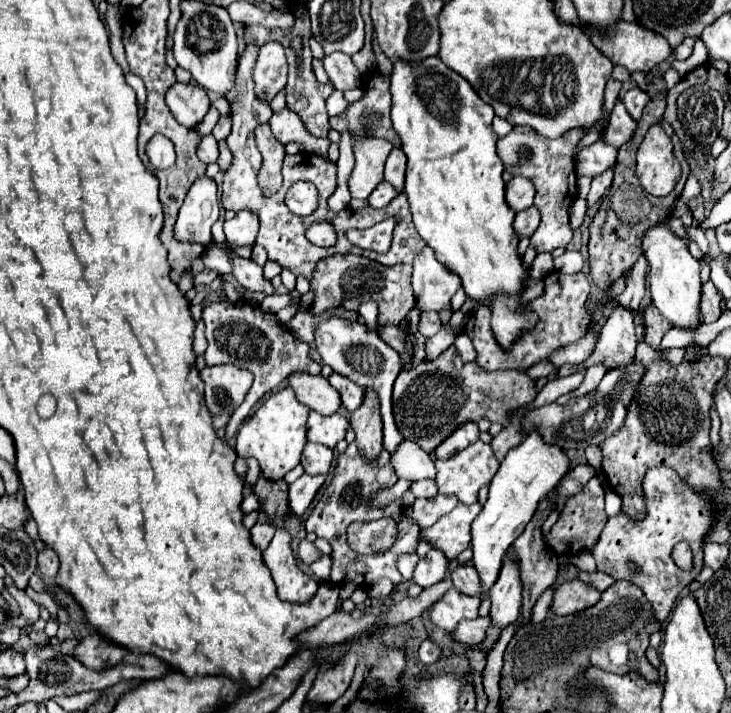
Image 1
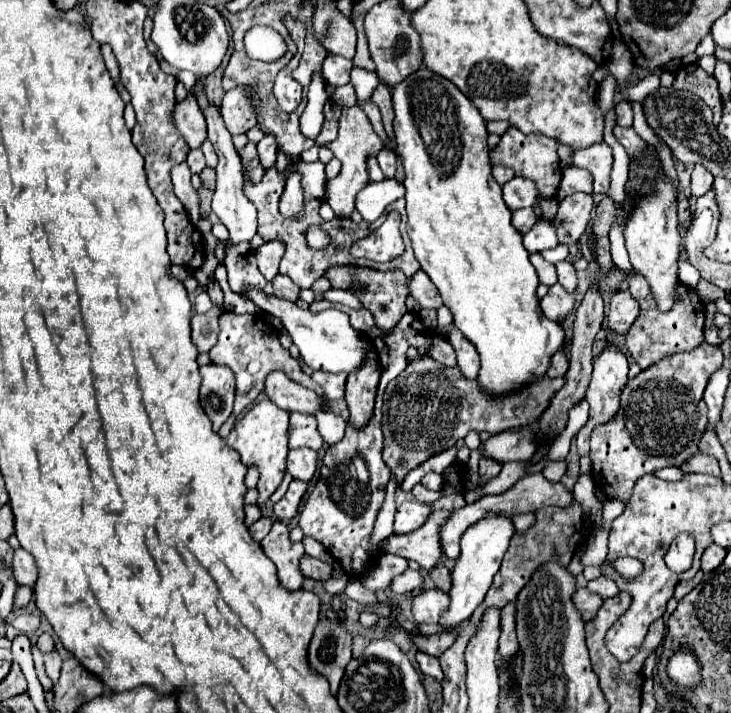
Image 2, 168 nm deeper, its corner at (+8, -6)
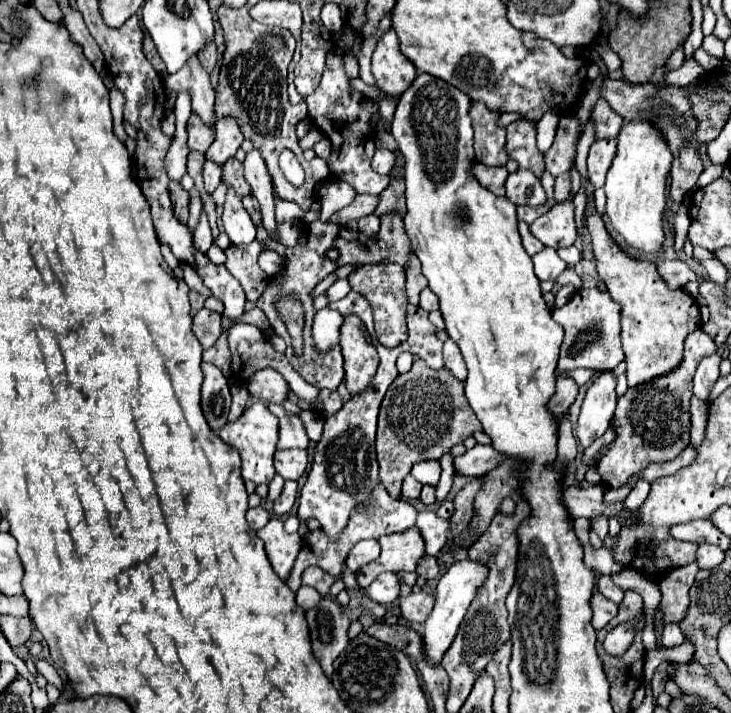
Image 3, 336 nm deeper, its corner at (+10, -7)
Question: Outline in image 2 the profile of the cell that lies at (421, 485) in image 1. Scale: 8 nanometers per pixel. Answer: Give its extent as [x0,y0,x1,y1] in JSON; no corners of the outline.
[412,484,441,504]

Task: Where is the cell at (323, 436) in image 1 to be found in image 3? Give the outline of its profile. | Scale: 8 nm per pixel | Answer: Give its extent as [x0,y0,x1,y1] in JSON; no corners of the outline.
[268,405,310,449]

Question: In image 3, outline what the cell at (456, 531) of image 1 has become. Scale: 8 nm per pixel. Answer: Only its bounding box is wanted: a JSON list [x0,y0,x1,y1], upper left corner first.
[356,527,426,589]

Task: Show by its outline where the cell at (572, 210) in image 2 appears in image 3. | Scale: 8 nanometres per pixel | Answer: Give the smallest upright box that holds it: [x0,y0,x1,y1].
[530,201,578,249]

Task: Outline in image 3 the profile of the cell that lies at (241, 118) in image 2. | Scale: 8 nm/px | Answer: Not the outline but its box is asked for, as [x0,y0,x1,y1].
[206,117,244,165]

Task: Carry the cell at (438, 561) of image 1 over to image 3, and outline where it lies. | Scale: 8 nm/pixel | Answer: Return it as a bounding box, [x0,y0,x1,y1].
[366,573,400,605]

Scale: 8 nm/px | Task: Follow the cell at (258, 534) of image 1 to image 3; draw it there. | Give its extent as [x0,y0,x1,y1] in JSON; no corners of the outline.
[246,507,270,531]

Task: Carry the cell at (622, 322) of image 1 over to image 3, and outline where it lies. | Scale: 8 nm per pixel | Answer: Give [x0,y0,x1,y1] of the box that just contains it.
[576,371,618,447]

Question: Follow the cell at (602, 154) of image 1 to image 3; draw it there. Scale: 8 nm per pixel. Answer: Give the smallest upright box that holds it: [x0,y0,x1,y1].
[588,139,616,189]

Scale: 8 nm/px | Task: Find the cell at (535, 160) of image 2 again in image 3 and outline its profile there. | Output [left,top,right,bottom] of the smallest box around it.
[506,119,546,177]

